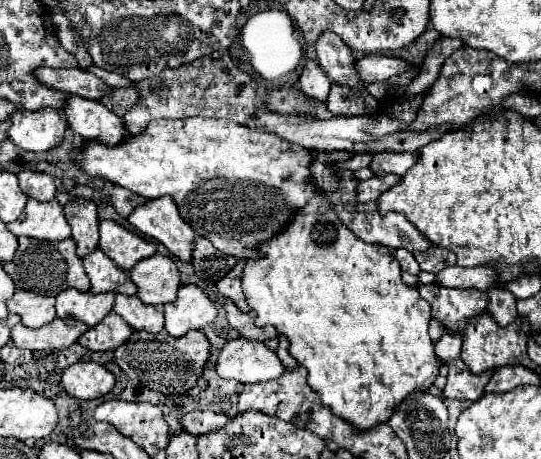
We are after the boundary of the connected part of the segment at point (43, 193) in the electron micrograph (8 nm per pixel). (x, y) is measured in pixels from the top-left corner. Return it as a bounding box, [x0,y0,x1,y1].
[18,171,56,201]

